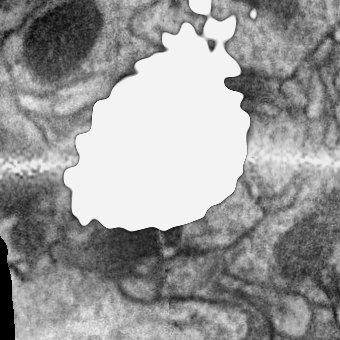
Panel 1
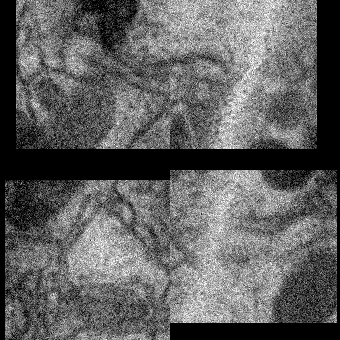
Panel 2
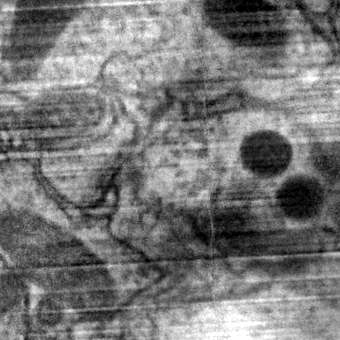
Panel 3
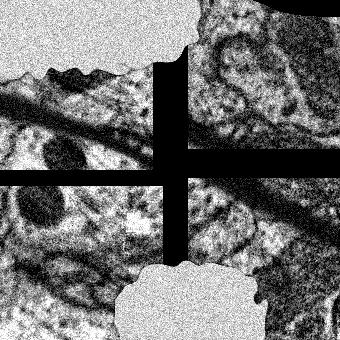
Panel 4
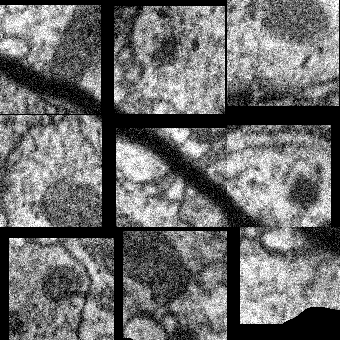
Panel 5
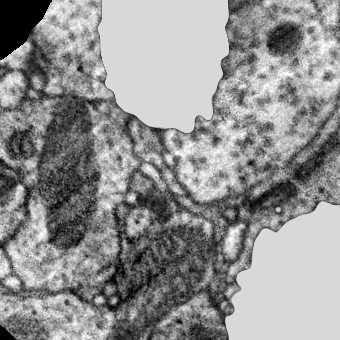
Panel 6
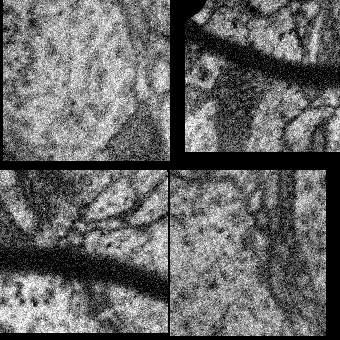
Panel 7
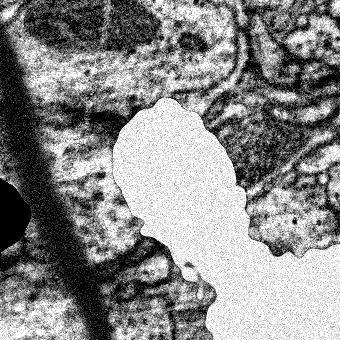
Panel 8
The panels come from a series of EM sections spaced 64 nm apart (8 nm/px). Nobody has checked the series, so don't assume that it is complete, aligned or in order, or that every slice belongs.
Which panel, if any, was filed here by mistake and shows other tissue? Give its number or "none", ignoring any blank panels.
none

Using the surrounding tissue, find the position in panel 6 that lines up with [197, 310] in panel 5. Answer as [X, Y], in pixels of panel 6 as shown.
[68, 71]

